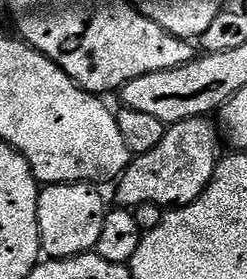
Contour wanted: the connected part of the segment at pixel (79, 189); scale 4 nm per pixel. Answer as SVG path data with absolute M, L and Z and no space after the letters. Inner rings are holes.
M84 182L46 184L39 189L38 235L42 241L41 253L47 259L75 258L97 247L108 209L98 190L101 189Z

